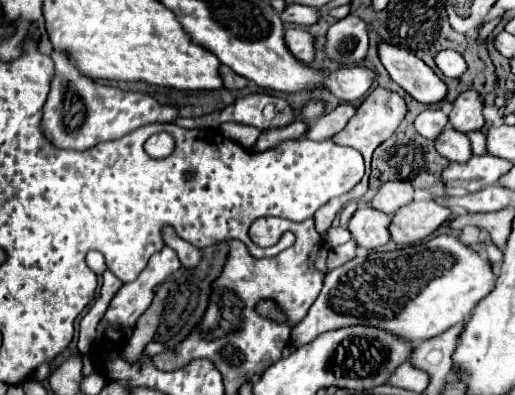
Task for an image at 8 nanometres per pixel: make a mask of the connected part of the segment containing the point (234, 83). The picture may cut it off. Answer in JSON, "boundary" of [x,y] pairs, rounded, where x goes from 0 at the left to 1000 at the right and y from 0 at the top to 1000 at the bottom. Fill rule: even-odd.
{"boundary":[[[437,165],[429,170],[429,195],[433,195],[441,225],[472,225],[472,220],[483,215],[480,200],[472,200],[468,190],[460,190],[452,175],[445,175],[445,170],[437,170]]]}

